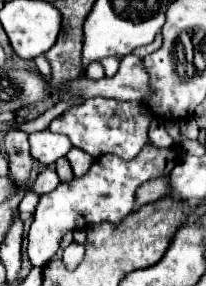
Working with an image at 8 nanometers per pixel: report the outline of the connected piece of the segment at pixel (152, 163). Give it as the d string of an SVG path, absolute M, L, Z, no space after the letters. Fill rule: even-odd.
M148 144L130 162L122 162L120 158L114 158L114 154L106 154L94 160L84 176L74 178L72 182L62 182L56 190L44 194L34 212L34 222L28 232L28 258L32 266L46 266L58 252L62 234L70 230L86 228L86 224L98 224L104 220L118 226L130 212L134 212L138 186L154 178L168 176L170 170L178 164L178 158L180 154L174 148L158 150L152 144Z

